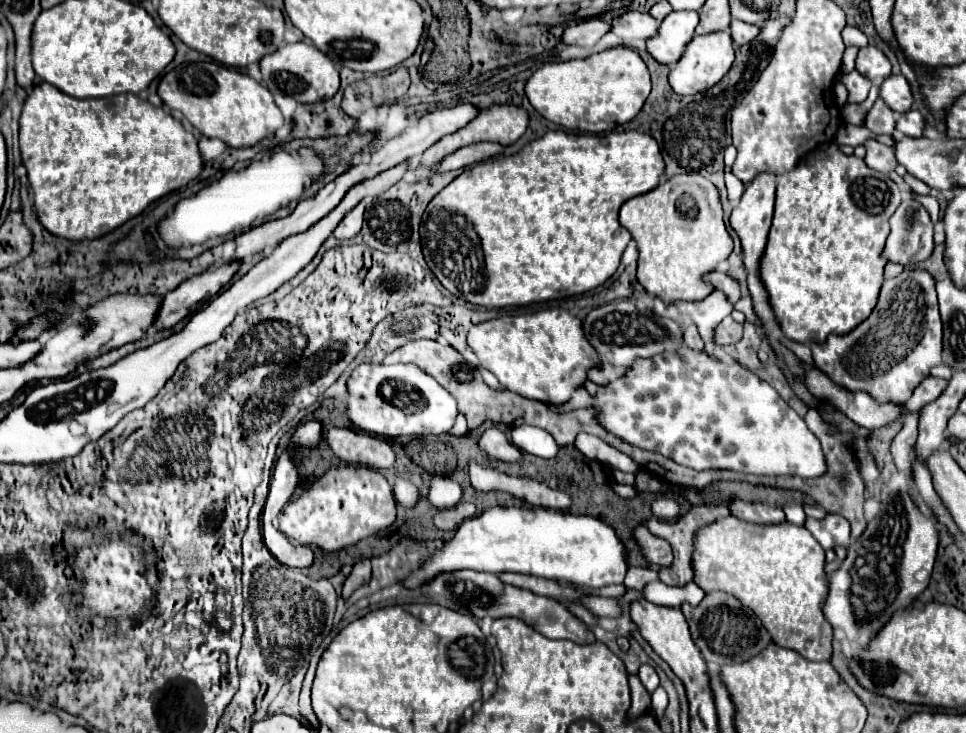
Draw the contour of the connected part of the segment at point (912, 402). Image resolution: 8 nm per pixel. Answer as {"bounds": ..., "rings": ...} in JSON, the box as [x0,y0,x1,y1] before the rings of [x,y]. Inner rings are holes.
{"bounds":[906,376,948,412],"rings":[[[928,376],[916,390],[914,390],[914,394],[906,400],[906,406],[912,410],[912,412],[916,412],[916,410],[920,410],[924,404],[928,404],[928,402],[932,402],[932,400],[936,400],[940,394],[942,394],[942,390],[948,386],[948,380],[944,380],[944,378],[932,378],[932,376]]]}

